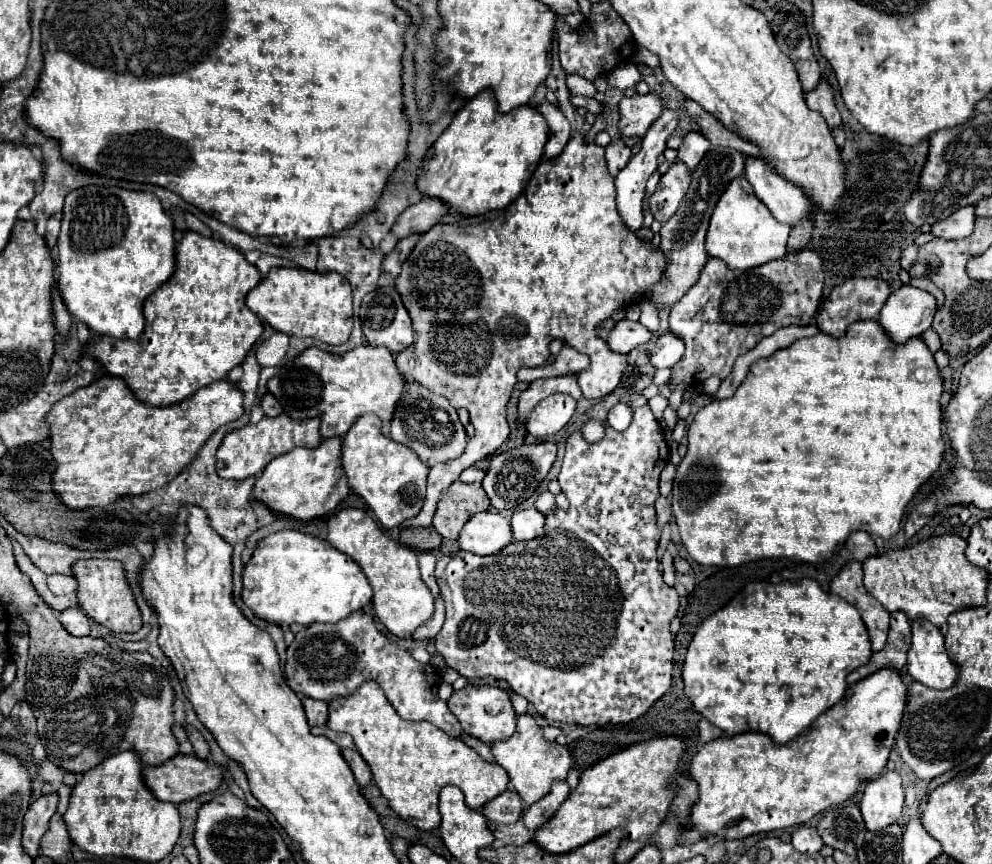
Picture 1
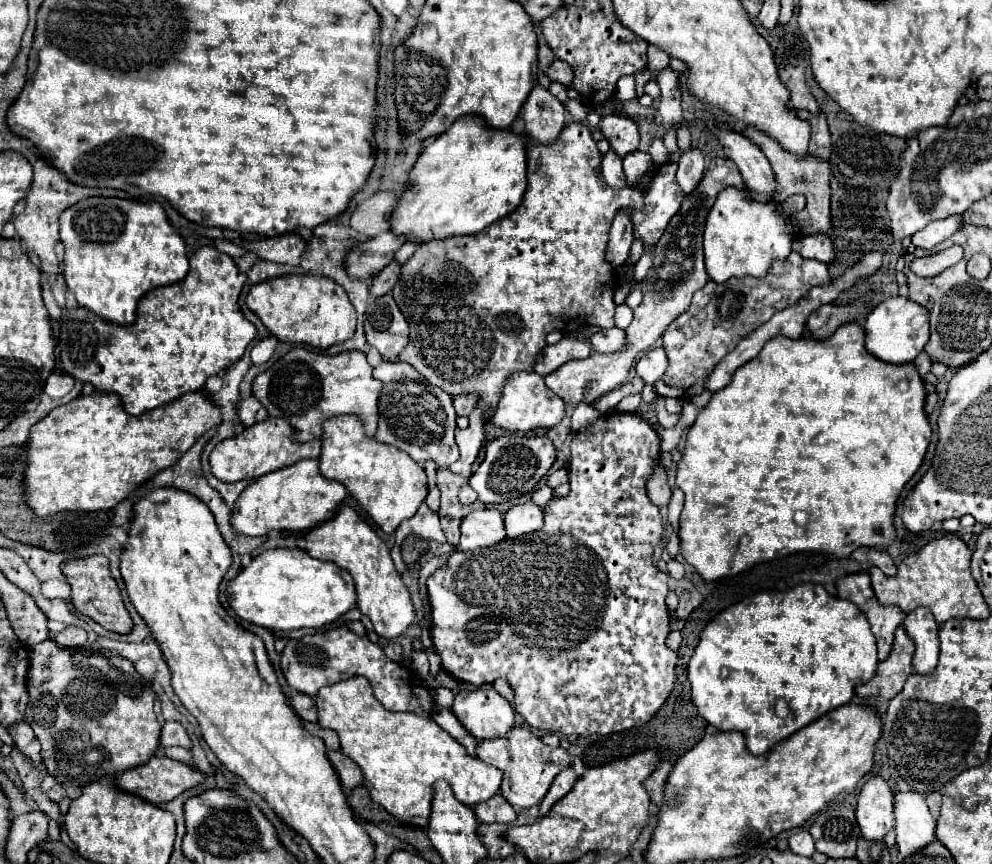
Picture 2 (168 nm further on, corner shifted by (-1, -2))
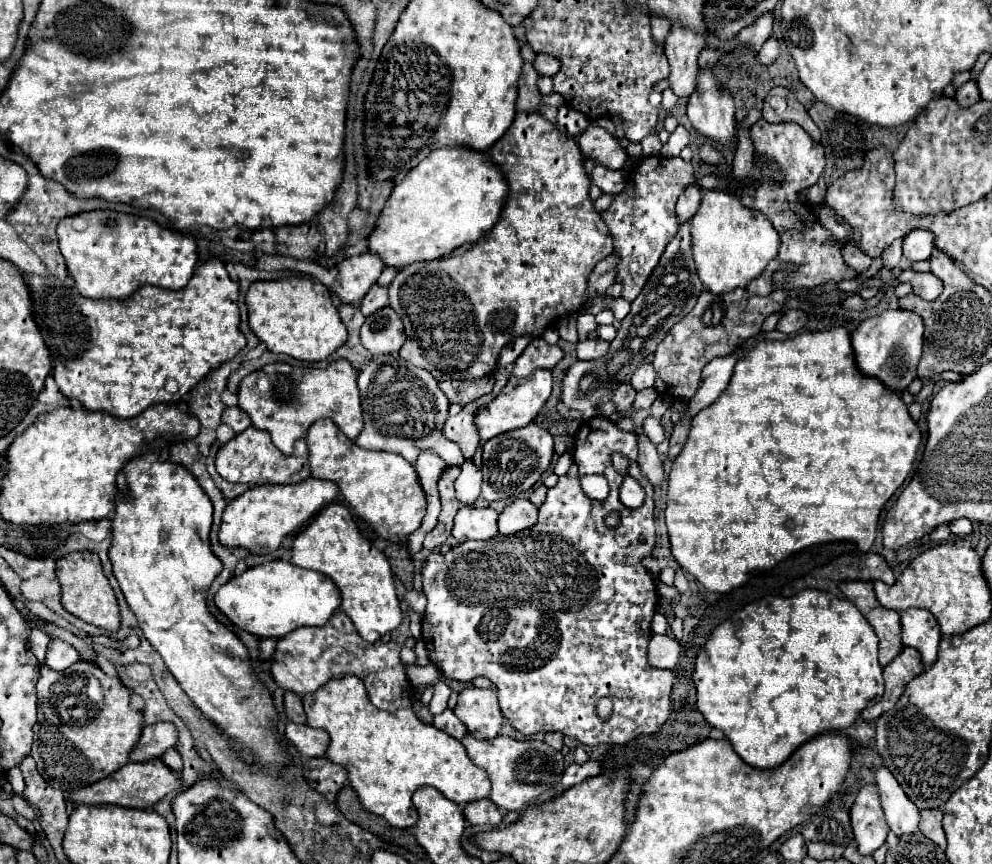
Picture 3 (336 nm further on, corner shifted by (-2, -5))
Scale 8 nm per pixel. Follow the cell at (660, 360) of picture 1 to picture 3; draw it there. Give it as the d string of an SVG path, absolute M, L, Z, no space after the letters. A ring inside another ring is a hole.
M641 363L637 367L637 371L633 373L633 387L637 391L641 391L645 387L653 387L653 383L655 383L655 369L653 369L653 365L651 363Z

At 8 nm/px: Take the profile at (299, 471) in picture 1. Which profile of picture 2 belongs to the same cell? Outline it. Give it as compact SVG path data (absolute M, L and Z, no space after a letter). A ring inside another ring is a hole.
M300 460L280 472L270 472L268 476L256 478L238 496L232 508L232 528L244 536L266 536L270 530L306 532L312 526L330 520L344 496L344 484L320 476L318 460Z

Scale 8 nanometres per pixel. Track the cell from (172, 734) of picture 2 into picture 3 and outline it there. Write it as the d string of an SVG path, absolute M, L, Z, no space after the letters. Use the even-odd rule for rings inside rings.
M153 723L143 729L137 749L133 749L131 761L157 759L173 747L177 747L177 727L173 727L173 723Z

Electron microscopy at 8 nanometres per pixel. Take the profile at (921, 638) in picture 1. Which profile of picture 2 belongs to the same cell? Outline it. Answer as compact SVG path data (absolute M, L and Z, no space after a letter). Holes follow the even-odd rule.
M924 606L912 610L906 614L904 630L908 638L916 646L916 658L912 662L914 672L918 674L930 674L936 668L940 644L938 644L938 624L932 616L932 612Z

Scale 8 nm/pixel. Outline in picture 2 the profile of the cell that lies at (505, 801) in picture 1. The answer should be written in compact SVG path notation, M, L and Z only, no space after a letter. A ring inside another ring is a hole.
M492 796L486 802L480 802L474 806L474 814L480 822L492 824L492 822L514 822L516 820L516 810L502 798L502 796Z

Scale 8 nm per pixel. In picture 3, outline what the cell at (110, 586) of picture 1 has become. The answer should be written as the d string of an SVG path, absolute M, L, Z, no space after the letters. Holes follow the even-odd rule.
M69 553L61 559L57 559L57 579L61 581L61 603L63 607L73 613L75 617L107 629L107 631L119 631L121 627L121 615L119 615L119 605L113 593L113 587L109 585L109 579L103 573L101 561L95 553Z

